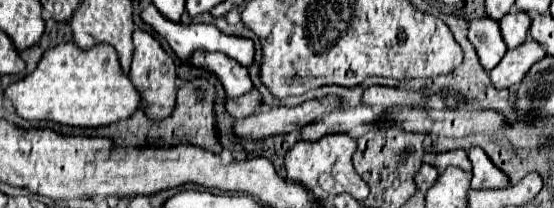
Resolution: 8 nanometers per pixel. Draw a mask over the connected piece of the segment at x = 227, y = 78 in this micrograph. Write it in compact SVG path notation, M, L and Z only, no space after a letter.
M195 50L193 56L189 56L187 64L191 68L201 68L201 70L213 74L221 82L221 86L229 98L237 98L237 96L253 90L247 68L237 64L235 60L229 60L225 54Z

